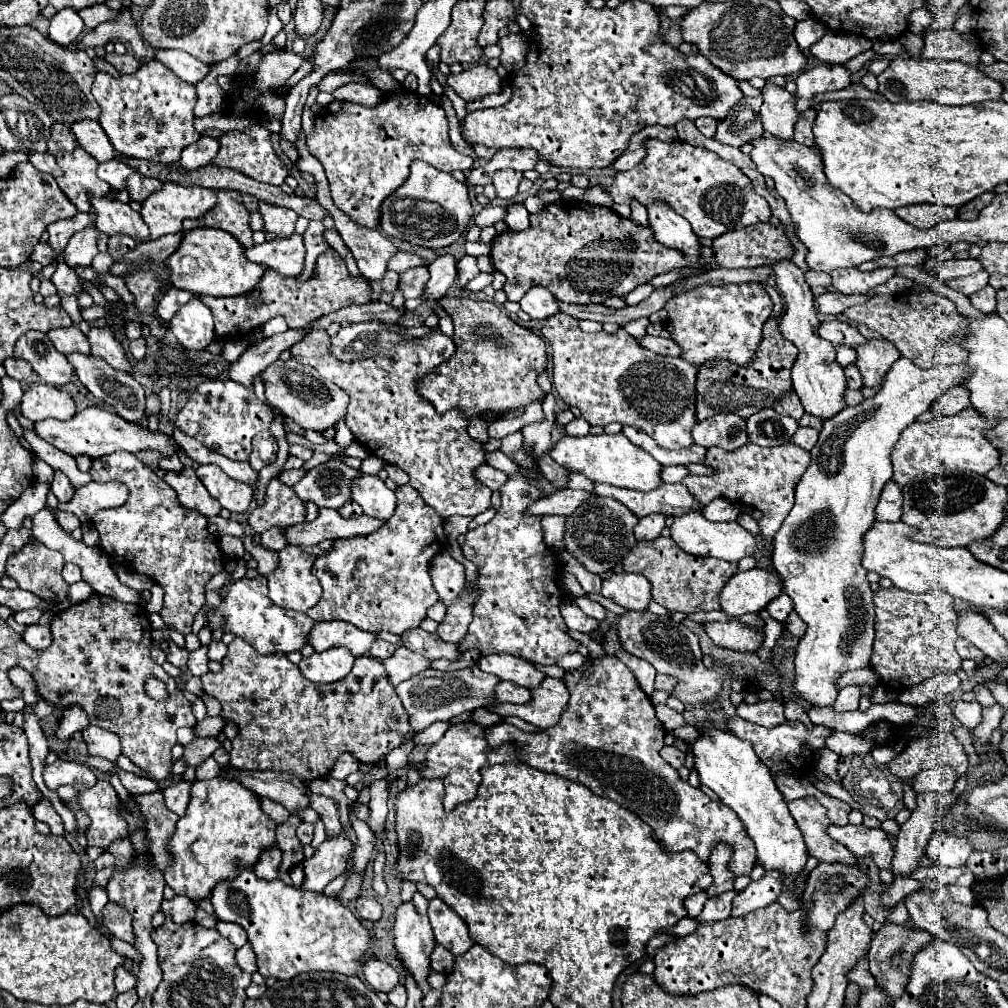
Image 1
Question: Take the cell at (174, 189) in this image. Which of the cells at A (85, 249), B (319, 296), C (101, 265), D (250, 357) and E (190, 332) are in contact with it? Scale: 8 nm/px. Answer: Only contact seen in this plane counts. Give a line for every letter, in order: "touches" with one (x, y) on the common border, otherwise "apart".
A: apart
B: apart
C: apart
D: apart
E: apart

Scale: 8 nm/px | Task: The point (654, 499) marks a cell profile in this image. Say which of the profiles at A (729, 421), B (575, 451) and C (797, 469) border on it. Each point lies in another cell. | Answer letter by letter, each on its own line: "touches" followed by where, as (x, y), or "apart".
A: apart
B: touches (627, 488)
C: touches (693, 494)

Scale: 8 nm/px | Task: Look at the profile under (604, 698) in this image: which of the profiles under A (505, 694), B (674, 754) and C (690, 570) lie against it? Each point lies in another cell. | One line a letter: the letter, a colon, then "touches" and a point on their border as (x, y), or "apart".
A: apart
B: touches (665, 760)
C: apart

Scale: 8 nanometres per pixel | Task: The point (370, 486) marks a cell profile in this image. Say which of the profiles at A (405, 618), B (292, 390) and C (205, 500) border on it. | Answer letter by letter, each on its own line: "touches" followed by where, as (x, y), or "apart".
A: touches (395, 505)
B: apart
C: apart

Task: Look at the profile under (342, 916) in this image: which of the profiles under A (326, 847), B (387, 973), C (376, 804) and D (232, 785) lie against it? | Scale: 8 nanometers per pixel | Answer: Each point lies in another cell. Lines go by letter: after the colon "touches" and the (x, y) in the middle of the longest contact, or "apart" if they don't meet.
A: touches (311, 890)
B: touches (360, 963)
C: apart
D: touches (228, 878)

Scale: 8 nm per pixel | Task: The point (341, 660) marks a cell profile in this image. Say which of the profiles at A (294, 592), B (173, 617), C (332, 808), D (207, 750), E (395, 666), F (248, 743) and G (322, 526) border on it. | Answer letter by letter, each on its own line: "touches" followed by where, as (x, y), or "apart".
A: apart
B: apart
C: apart
D: apart
E: apart
F: touches (324, 682)
G: apart

